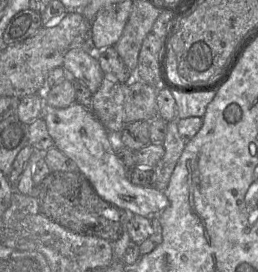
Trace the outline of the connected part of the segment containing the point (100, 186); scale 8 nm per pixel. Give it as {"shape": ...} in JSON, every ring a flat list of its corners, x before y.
{"shape":[[77,102,66,108,43,107,42,116,51,136,54,147,70,158,90,182,96,193,105,201,129,212,147,218,156,217,169,206,169,200,163,191,155,187,141,187,132,184,127,178,127,169,119,161,113,150,108,131,94,115]]}

